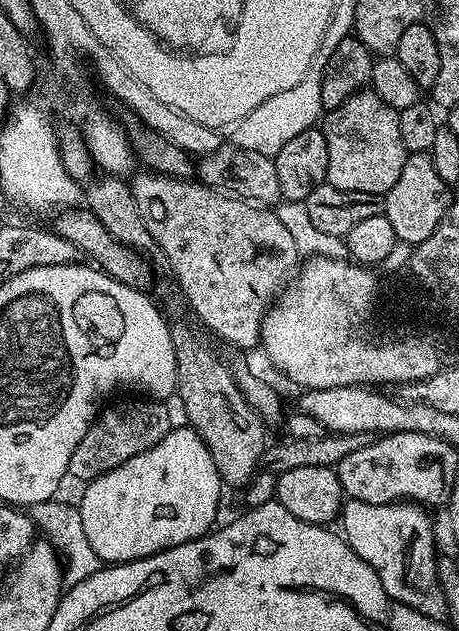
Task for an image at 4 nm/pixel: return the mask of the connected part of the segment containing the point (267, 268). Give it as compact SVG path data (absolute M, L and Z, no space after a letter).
M149 169L139 170L133 176L132 190L136 206L140 209L140 217L144 217L146 231L152 233L155 248L159 252L162 250L166 254L166 259L170 262L170 267L174 270L174 275L178 278L178 283L182 286L183 293L186 294L187 305L224 342L231 343L234 347L257 348L262 338L262 322L264 321L266 312L270 310L278 296L285 291L287 283L290 282L292 276L300 266L300 252L296 241L292 241L292 233L288 233L288 228L280 221L278 214L273 210L267 209L265 206L255 205L245 199L239 199L238 196L231 195L225 190L217 187L208 187L201 181L195 181L194 179L173 179L170 175L159 175L158 172Z

